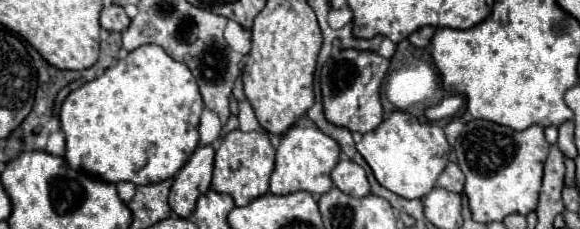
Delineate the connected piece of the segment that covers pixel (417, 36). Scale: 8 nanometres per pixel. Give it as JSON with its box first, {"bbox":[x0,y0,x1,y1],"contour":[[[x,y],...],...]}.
{"bbox":[410,27,436,47],"contour":[[[422,27],[422,29],[418,29],[410,35],[410,43],[416,45],[416,47],[428,47],[434,31],[436,31],[434,27]]]}

